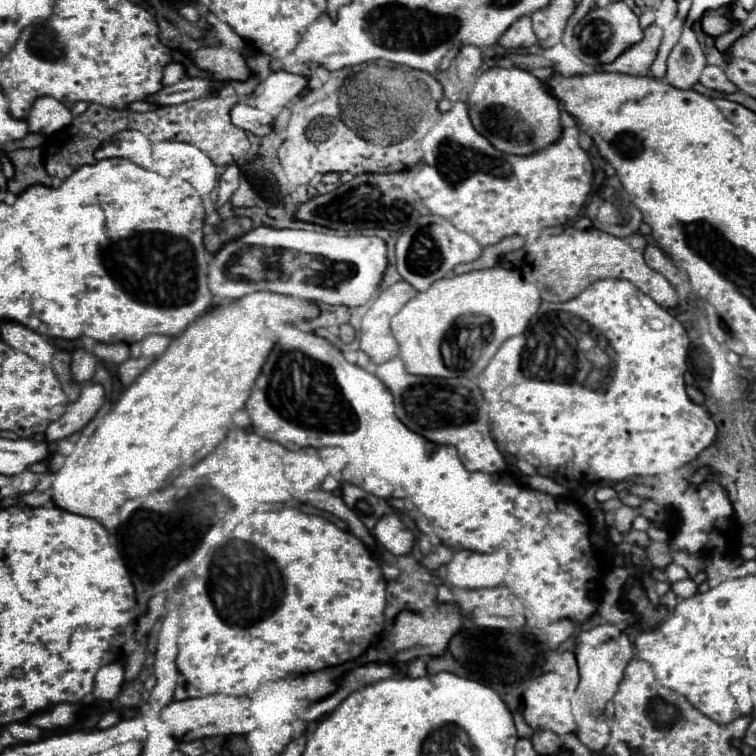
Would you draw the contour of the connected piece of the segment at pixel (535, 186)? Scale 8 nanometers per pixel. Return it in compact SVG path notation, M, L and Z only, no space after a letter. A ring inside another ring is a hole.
M454 102L452 110L444 112L420 142L424 158L416 172L414 190L432 214L452 222L458 230L470 234L480 246L492 246L512 234L524 236L534 230L558 224L562 226L580 214L592 188L592 162L578 144L578 132L578 126L564 128L556 142L534 154L504 156L474 130L468 116L468 106L464 102Z

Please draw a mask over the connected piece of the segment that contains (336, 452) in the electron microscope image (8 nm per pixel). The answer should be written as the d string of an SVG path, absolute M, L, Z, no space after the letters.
M320 448L320 458L328 466L330 474L342 472L342 468L348 464L348 456L342 448Z

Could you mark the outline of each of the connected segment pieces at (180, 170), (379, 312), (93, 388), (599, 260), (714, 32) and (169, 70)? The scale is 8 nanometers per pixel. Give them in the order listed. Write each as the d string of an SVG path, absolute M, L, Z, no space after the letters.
M158 142L152 146L154 170L162 176L182 176L200 196L206 196L218 184L218 170L212 160L186 142Z
M400 280L378 294L360 324L360 350L364 350L374 364L382 364L398 356L398 342L390 332L390 318L416 296L416 290Z
M86 384L82 386L82 394L76 402L68 406L62 418L52 422L46 430L46 440L48 442L58 442L62 438L72 436L74 432L80 432L98 412L98 408L104 402L104 388L100 384Z
M564 228L562 234L556 236L542 236L536 242L534 260L530 260L530 272L532 282L542 290L542 298L548 302L566 302L578 296L582 290L586 290L592 282L602 278L622 278L630 280L636 288L640 288L644 294L664 306L674 308L678 304L678 296L674 286L656 270L648 268L644 262L644 248L646 240L642 234L616 238L610 236L598 228L578 230L578 228Z
M720 8L720 10L710 10L702 16L702 28L706 34L710 36L720 36L724 32L728 32L734 22L728 18L728 10L730 8Z
M170 62L170 64L164 68L162 84L164 84L164 86L168 86L168 84L178 82L178 80L184 76L184 72L186 72L186 68L184 68L182 64L178 64L178 62Z

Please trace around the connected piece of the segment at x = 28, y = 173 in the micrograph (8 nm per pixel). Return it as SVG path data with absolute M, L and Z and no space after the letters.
M32 148L32 150L14 150L8 154L10 162L14 164L14 178L8 182L8 188L14 194L24 192L28 186L32 184L44 184L50 186L52 178L46 174L44 170L44 162L42 162L42 150L40 148Z

